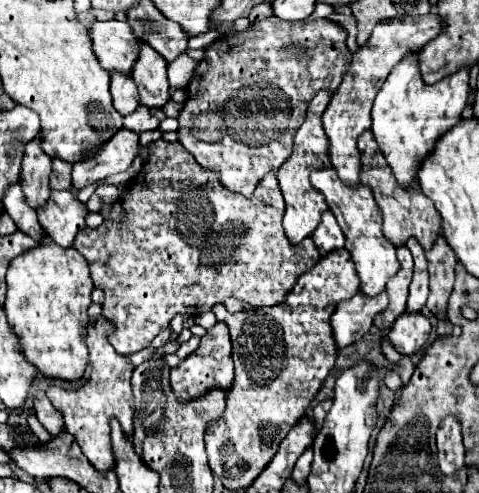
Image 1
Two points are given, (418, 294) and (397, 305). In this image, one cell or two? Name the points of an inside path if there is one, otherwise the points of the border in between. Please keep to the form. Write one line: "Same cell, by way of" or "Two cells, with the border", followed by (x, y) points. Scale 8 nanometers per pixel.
Two cells, with the border (406, 243), (408, 250), (412, 253), (414, 261), (413, 278), (409, 287), (409, 296), (407, 299), (406, 311)

